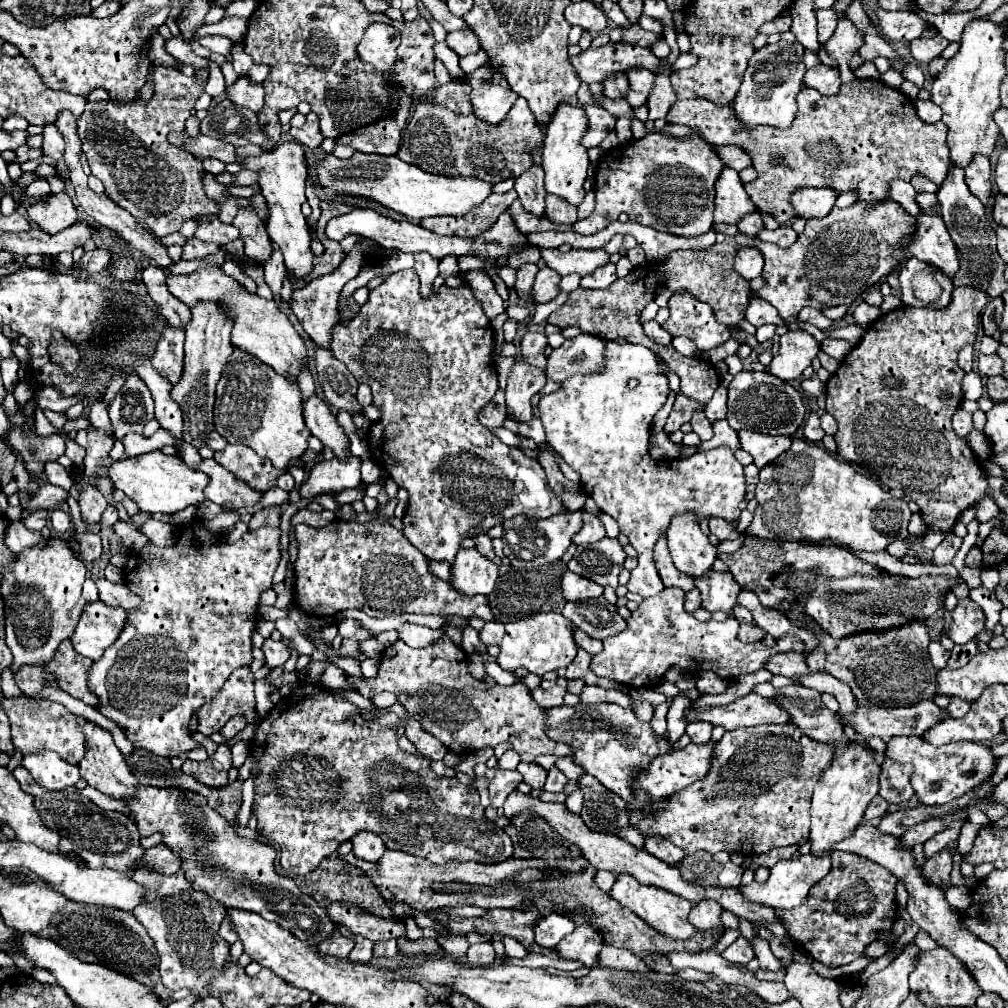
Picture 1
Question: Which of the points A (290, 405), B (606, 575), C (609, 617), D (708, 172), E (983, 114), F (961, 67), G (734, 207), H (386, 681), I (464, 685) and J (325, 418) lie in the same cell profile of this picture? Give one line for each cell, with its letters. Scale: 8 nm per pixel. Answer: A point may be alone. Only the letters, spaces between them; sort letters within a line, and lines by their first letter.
A
B
C
D
E F
G
H I
J

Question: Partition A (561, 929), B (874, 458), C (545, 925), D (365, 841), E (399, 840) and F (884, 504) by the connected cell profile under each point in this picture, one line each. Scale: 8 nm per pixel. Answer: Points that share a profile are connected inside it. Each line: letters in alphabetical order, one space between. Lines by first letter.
A C
B
D
E
F

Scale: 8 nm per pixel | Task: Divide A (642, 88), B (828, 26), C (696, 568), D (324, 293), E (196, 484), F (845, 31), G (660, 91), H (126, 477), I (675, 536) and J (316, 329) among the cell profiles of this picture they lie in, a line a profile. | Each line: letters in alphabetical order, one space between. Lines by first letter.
A
B
C I
D J
E H
F
G

